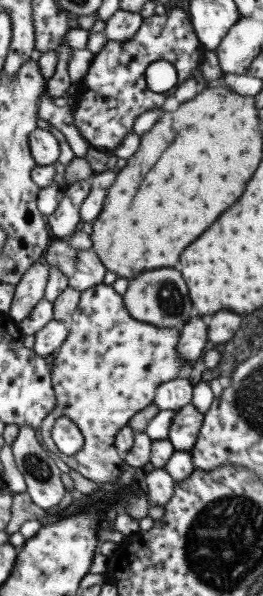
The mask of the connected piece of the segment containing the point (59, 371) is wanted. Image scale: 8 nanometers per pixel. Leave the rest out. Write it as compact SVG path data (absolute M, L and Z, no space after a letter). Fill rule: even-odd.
M99 284L82 292L79 308L75 310L69 322L69 334L63 346L56 352L52 367L52 381L57 397L57 406L47 415L40 434L49 451L61 458L70 468L80 472L85 478L97 482L111 483L125 472L126 460L117 449L116 436L127 427L132 418L153 404L158 388L170 380L178 378L179 374L191 366L188 360L178 351L182 329L163 328L147 321L133 318L126 308L124 295L115 292L113 285ZM59 417L69 417L81 429L85 436L85 446L75 456L67 456L57 446L52 432Z

